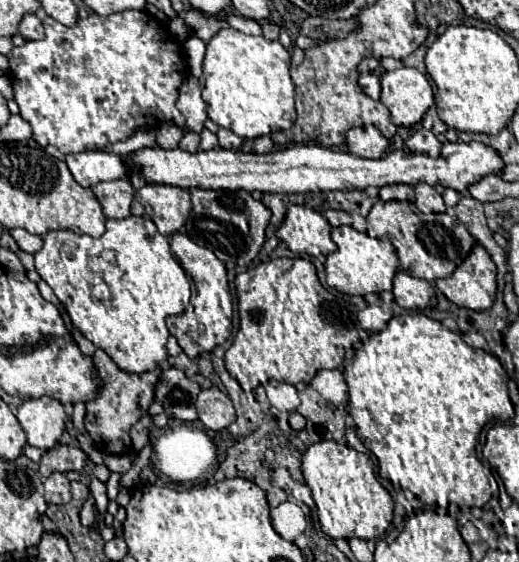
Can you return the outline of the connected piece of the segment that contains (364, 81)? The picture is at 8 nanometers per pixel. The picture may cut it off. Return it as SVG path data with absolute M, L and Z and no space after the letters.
M376 73L360 75L358 85L360 85L360 89L362 89L366 95L370 95L372 99L380 99L380 77L378 77Z

